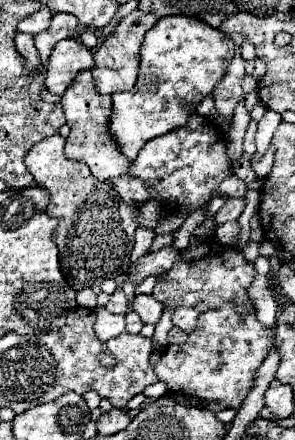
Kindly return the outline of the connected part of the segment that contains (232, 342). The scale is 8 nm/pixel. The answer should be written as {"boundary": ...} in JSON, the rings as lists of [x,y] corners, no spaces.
{"boundary":[[[233,304],[199,314],[195,332],[187,342],[169,346],[163,358],[155,364],[155,374],[163,380],[171,392],[185,394],[199,400],[221,402],[227,408],[237,410],[249,388],[253,386],[255,372],[263,362],[271,346],[271,330],[265,328],[255,312],[237,312]]]}

